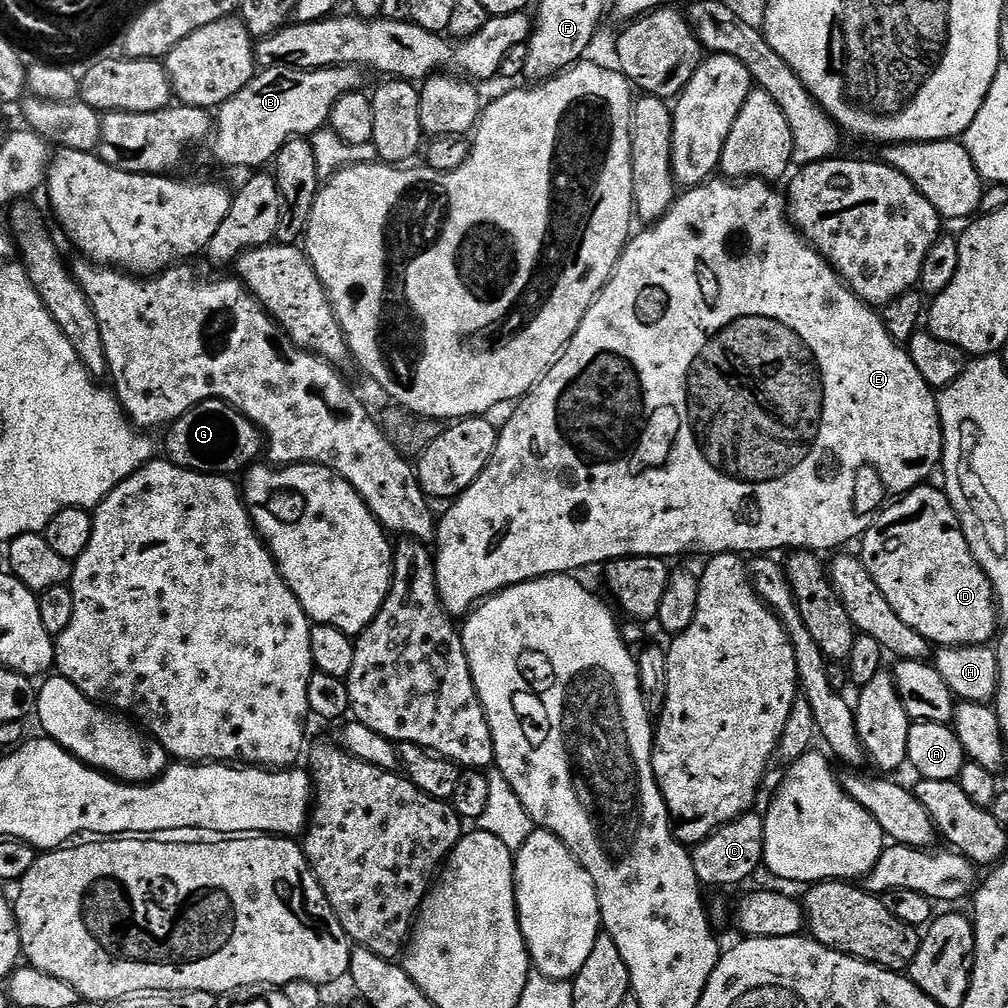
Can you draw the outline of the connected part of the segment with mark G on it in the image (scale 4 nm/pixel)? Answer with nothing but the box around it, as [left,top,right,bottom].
[167,400,262,477]

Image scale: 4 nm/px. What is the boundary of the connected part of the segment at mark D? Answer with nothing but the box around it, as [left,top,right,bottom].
[858,487,998,648]

